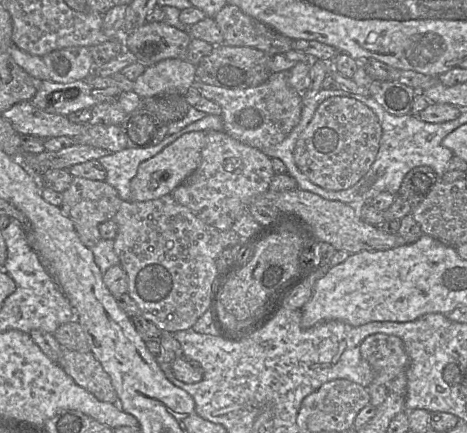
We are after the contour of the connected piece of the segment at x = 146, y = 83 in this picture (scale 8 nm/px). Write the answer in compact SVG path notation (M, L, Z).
M169 58L146 67L144 73L133 81L132 91L140 98L184 95L195 80L195 65L187 60Z

